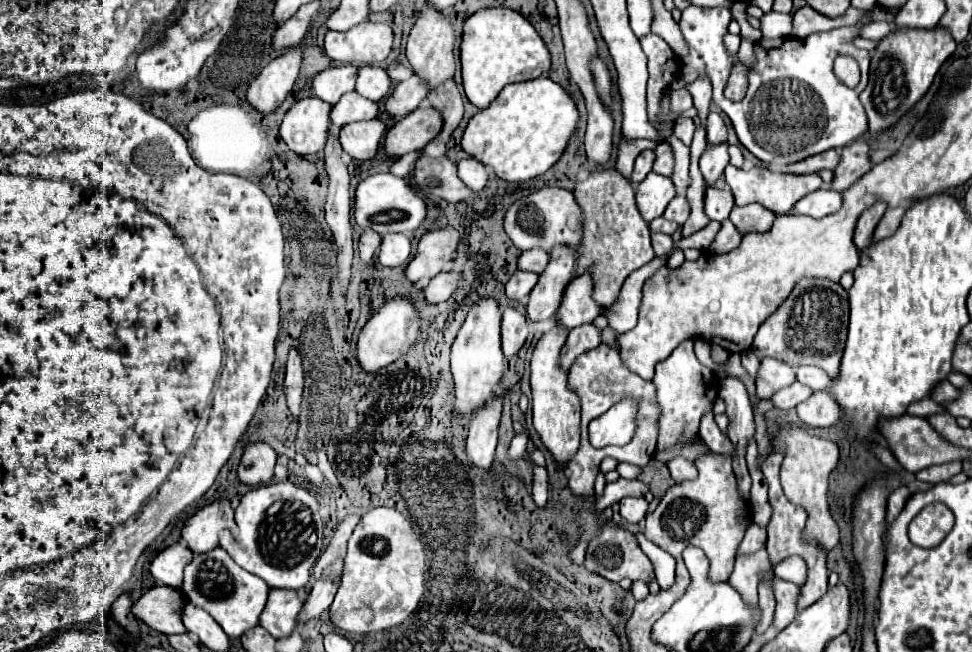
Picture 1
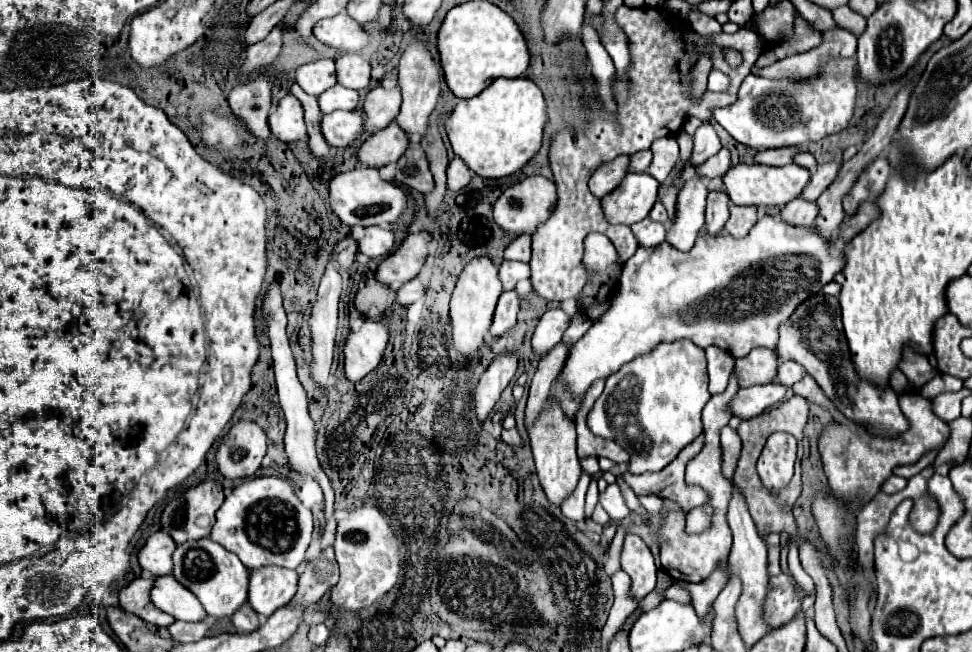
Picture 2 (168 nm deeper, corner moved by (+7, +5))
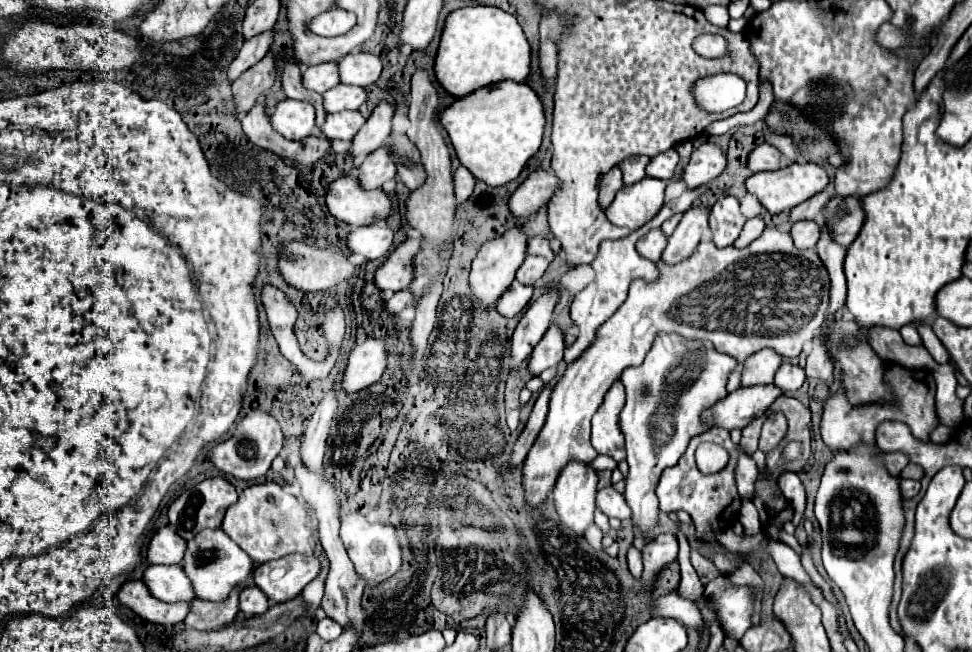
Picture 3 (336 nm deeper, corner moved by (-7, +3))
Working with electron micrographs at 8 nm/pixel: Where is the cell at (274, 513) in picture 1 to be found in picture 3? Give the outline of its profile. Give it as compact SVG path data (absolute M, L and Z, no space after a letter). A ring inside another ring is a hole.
M266 482L242 490L238 502L226 510L222 530L256 562L264 564L288 554L312 556L312 532L308 528L306 504L288 494L280 484Z

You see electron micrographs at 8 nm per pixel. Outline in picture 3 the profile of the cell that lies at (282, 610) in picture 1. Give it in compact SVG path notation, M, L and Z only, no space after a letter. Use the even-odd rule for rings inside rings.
M292 554L258 566L254 570L254 584L268 600L288 602L294 600L304 586L318 576L318 572L320 562L314 556Z

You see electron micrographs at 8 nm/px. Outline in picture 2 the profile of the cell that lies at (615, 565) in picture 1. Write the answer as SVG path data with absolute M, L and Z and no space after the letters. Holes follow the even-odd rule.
M626 534L622 548L622 570L632 578L632 598L642 600L656 586L656 562L640 536Z

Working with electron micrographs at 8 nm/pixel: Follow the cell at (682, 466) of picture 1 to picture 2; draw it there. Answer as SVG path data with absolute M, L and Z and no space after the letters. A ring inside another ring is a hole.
M700 434L694 442L682 448L682 452L660 472L644 472L640 476L624 474L624 480L636 492L636 496L654 494L658 498L672 500L684 512L690 512L692 508L708 502L708 492L704 492L704 488L686 484L684 480L684 468L688 460L692 460L702 448L704 448L704 434Z

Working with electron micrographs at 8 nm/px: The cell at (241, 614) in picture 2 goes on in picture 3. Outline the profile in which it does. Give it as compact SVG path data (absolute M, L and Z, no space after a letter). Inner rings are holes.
M246 586L240 592L240 610L246 614L246 618L262 616L270 608L268 598L260 592L258 586Z

